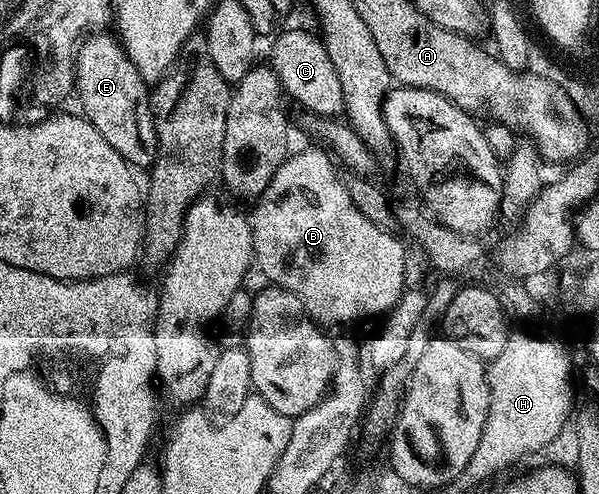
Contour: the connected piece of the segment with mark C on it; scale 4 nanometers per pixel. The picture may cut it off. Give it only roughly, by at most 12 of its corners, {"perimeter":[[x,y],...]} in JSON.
{"perimeter":[[284,30],[271,67],[314,116],[344,111],[338,70],[319,35]]}

